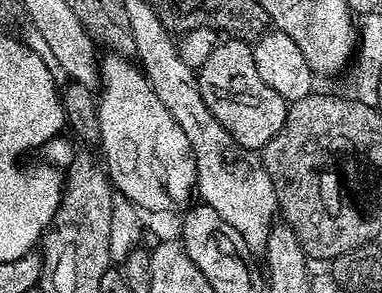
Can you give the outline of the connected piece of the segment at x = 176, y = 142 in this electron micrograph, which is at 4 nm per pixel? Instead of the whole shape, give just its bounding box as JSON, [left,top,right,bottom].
[97,53,197,214]

